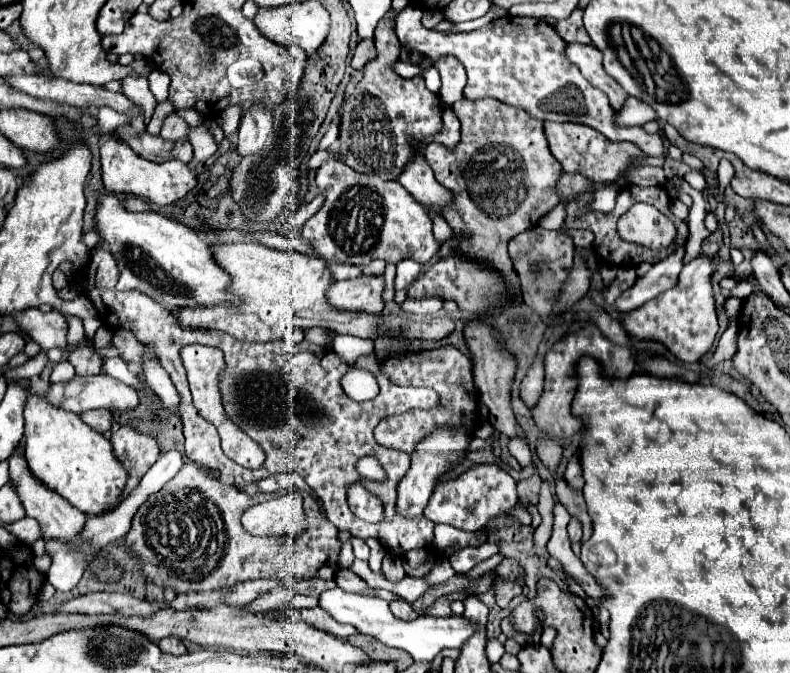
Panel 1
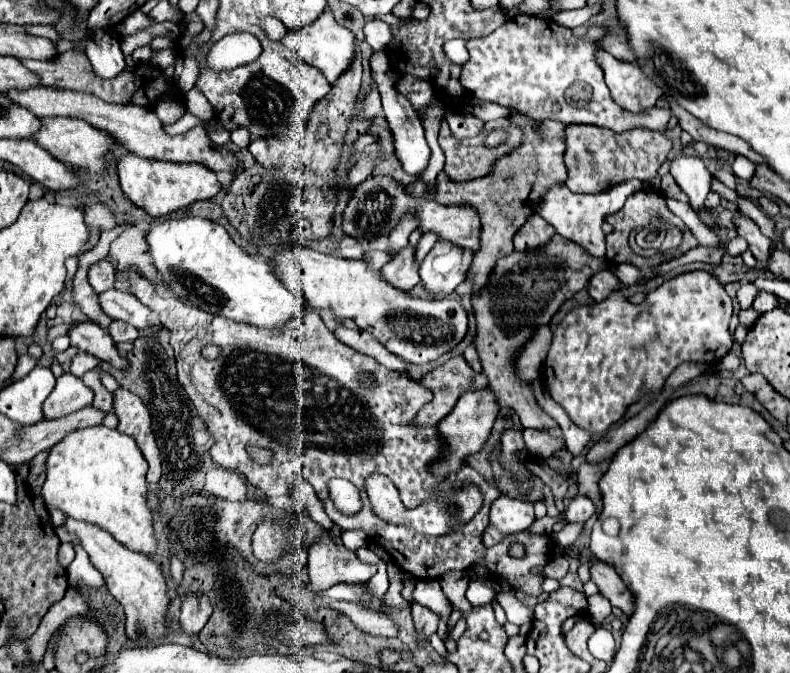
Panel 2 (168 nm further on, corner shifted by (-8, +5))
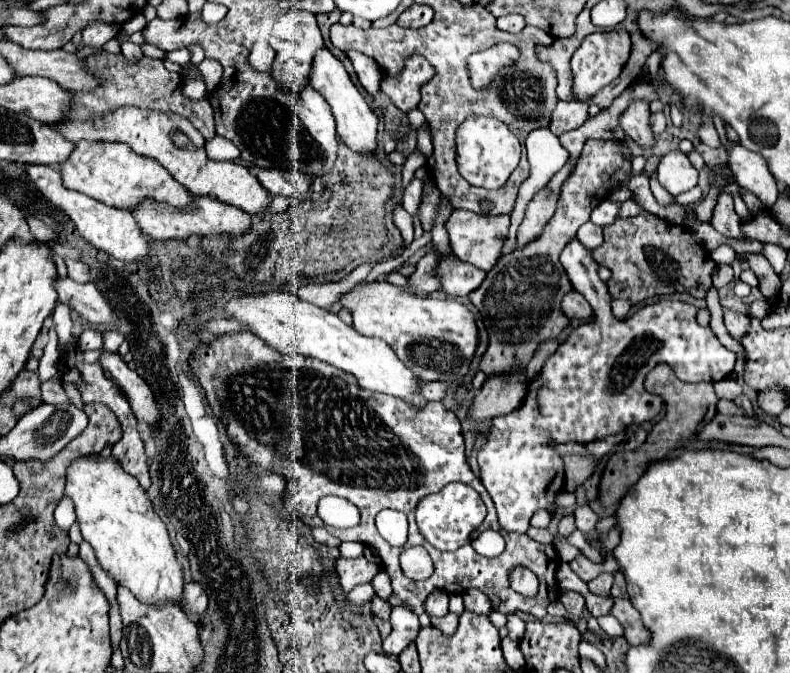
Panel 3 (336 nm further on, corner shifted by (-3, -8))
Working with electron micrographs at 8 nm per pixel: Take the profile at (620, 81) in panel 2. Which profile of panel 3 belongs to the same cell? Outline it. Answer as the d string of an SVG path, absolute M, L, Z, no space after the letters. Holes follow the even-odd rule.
M633 101L629 105L629 109L621 115L621 125L623 125L625 133L637 145L641 145L647 153L653 149L655 135L653 135L651 125L649 125L649 103L645 103L645 101Z

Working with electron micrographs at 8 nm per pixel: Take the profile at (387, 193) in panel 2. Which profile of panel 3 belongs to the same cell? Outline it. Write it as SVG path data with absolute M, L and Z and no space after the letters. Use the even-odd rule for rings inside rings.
M455 209L447 221L447 233L451 241L451 249L461 261L467 261L483 271L489 271L501 257L503 243L507 241L509 235L509 215L501 217L481 217L465 209Z

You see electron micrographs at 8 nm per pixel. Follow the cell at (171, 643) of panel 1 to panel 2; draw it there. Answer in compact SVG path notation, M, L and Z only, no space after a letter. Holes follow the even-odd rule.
M188 596L182 602L182 614L180 614L180 630L184 634L198 634L204 624L208 622L208 616L212 614L212 606L208 604L208 598Z

